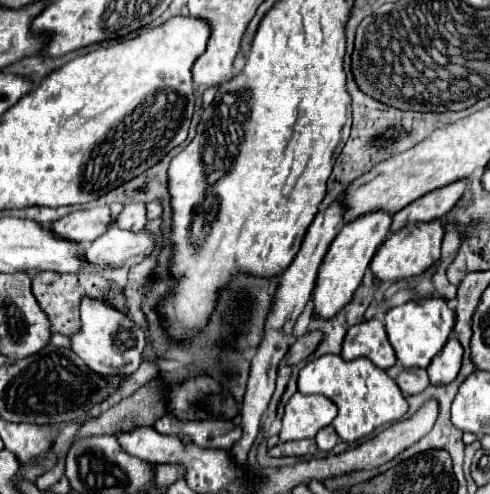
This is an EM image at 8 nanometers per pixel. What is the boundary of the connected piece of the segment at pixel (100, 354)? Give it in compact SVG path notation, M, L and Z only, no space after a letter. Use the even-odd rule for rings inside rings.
M84 298L80 306L82 316L82 328L76 332L72 340L72 350L88 364L92 372L98 372L104 376L104 380L110 380L110 376L130 376L138 370L142 362L142 350L144 350L144 332L122 312L114 310L102 300L90 300Z

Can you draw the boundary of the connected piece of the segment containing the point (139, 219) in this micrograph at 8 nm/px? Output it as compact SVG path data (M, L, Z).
M128 204L124 206L124 210L120 212L116 226L122 230L132 230L132 232L140 232L146 224L146 206L144 204Z

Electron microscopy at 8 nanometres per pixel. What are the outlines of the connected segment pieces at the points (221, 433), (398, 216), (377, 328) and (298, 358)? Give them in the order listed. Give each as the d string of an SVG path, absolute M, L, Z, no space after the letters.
M162 416L154 422L154 430L160 434L182 434L202 448L228 450L242 436L242 428L230 420L176 420L176 416Z
M458 180L458 182L444 186L442 190L434 190L418 200L414 200L412 204L408 204L406 208L402 208L400 212L396 212L392 216L390 234L398 232L404 226L414 224L414 222L432 222L436 218L442 218L446 212L450 212L454 208L454 204L464 194L466 186L468 186L468 180Z
M376 318L360 322L346 332L340 356L344 360L354 360L354 358L366 356L382 370L388 370L390 366L396 364L396 354L388 342L384 324Z
M306 332L304 336L296 338L296 342L290 346L286 356L282 358L282 364L294 366L294 364L302 362L304 358L308 358L316 350L320 340L322 340L322 332Z

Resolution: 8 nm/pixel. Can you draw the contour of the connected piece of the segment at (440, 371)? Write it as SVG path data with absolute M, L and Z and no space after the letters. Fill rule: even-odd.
M450 338L428 366L430 384L450 384L460 372L460 364L462 364L462 346L456 338Z

